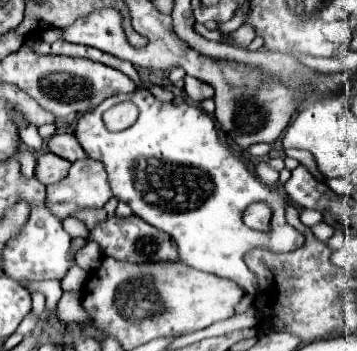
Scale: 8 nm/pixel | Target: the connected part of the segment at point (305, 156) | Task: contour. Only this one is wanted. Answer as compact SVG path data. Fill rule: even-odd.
M285 149L284 153L286 156L294 158L301 164L305 165L312 175L314 175L318 180L325 181L324 176L316 169L316 163L314 163L314 158L310 152L300 149Z

